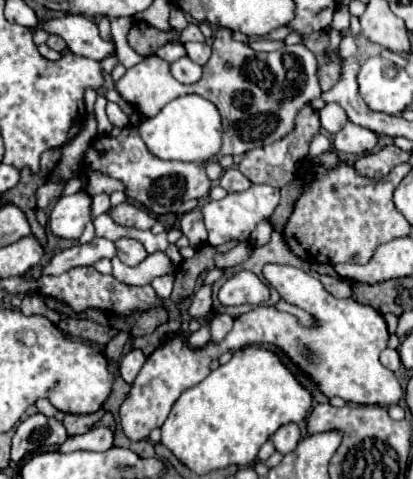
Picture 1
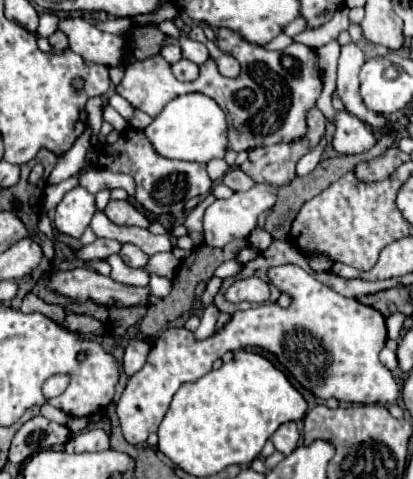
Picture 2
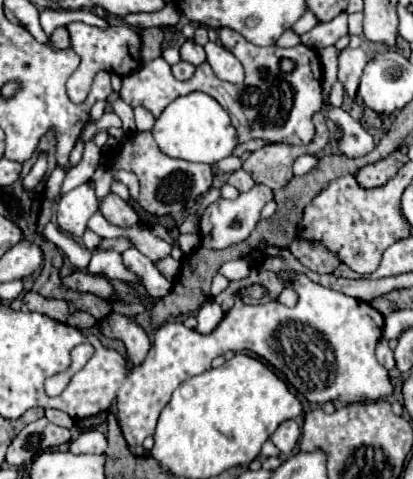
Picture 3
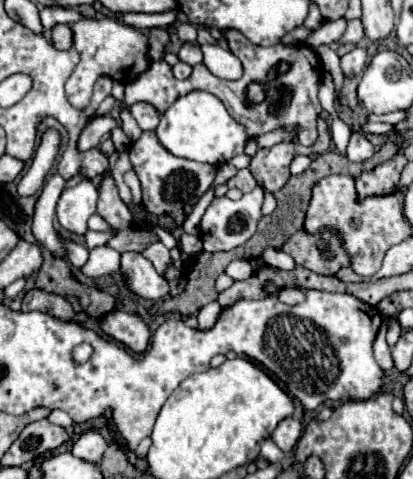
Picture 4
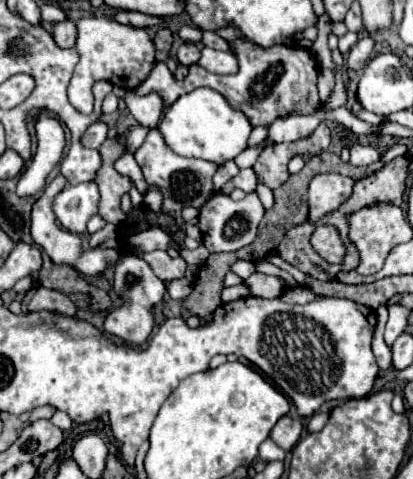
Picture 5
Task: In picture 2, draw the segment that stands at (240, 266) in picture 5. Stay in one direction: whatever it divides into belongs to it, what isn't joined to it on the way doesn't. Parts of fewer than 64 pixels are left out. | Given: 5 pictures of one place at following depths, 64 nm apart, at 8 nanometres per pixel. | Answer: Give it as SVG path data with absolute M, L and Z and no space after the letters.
M228 260L228 262L224 262L216 272L214 272L214 276L216 278L226 278L226 276L236 276L236 272L240 270L240 264L236 262L236 260Z

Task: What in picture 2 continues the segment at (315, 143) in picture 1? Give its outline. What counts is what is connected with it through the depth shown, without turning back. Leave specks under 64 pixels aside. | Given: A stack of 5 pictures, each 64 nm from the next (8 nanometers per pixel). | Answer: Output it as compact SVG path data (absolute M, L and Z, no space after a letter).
M322 138L300 162L298 162L298 166L296 166L296 174L298 176L306 176L306 174L310 174L316 166L318 166L318 162L322 160L322 156L324 156L324 152L326 152L326 138Z

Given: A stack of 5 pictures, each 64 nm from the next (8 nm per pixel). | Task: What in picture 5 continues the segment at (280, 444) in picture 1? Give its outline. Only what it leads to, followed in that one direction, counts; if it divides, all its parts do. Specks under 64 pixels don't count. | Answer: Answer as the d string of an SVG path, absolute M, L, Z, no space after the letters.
M284 416L276 422L270 432L270 438L284 450L292 450L302 436L302 422L294 416Z

